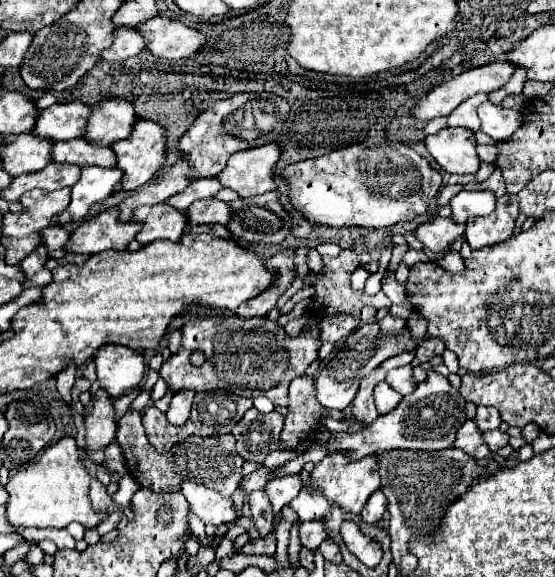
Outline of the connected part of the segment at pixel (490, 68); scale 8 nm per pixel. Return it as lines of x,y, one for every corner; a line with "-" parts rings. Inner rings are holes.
492,62
480,68
466,70
464,74
452,78
430,90
414,108
412,116
418,120
432,120
436,116
448,116
458,104
478,92
494,92
502,88
512,76
514,66
508,62

